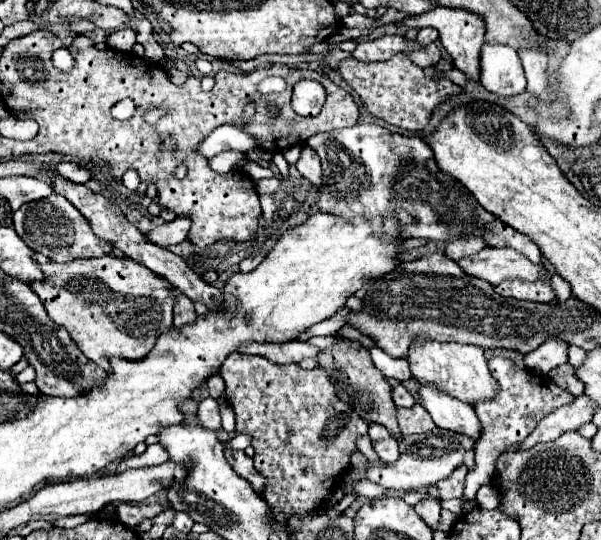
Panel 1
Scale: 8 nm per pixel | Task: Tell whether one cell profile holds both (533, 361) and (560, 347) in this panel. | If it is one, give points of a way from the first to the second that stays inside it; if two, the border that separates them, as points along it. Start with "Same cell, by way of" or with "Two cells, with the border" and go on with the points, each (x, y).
Same cell, by way of (537, 357)

